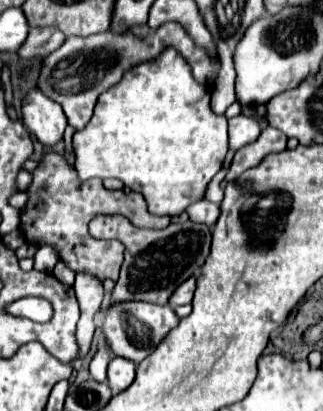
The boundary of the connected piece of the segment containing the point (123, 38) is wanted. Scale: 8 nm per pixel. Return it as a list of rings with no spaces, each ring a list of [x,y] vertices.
[[[170,21],[160,25],[154,33],[150,33],[144,39],[136,37],[130,31],[126,33],[108,31],[92,37],[68,37],[62,47],[58,47],[54,53],[46,57],[40,69],[38,89],[52,101],[60,103],[68,117],[68,125],[80,131],[90,121],[94,105],[102,91],[108,91],[112,85],[116,85],[122,79],[124,71],[140,63],[154,61],[168,47],[174,47],[188,61],[188,65],[192,67],[192,75],[200,85],[204,85],[206,89],[214,87],[220,71],[220,59],[212,57],[208,51],[204,51],[204,47],[194,45],[188,31],[180,23]]]

